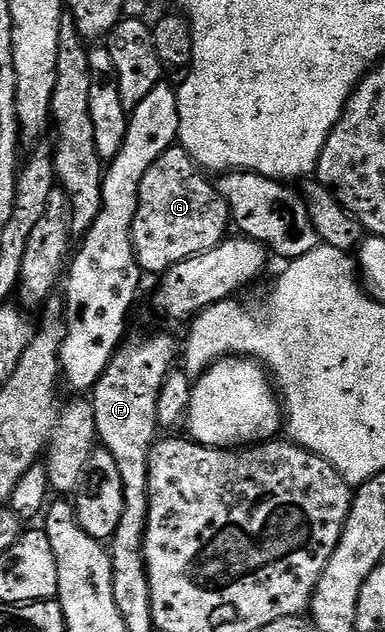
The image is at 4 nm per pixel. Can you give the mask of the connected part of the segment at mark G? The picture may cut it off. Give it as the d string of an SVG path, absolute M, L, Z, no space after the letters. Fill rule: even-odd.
M173 146L153 161L141 181L137 217L131 230L135 260L144 272L162 273L189 257L216 247L228 238L231 226L231 211L219 196L214 182L184 147Z

